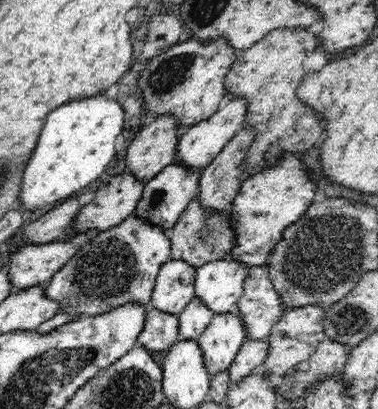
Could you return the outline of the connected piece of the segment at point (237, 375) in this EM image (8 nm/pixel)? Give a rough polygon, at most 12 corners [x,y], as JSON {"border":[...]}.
{"border":[[247,339],[228,368],[233,383],[263,369],[270,344]]}

